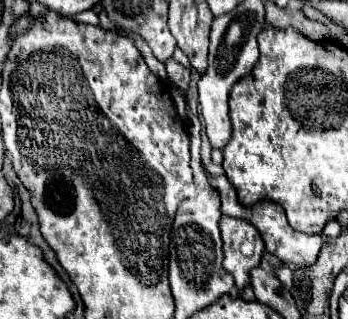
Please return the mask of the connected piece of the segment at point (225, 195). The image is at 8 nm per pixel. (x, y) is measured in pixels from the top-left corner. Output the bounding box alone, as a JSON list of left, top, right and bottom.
[207,173,325,265]

